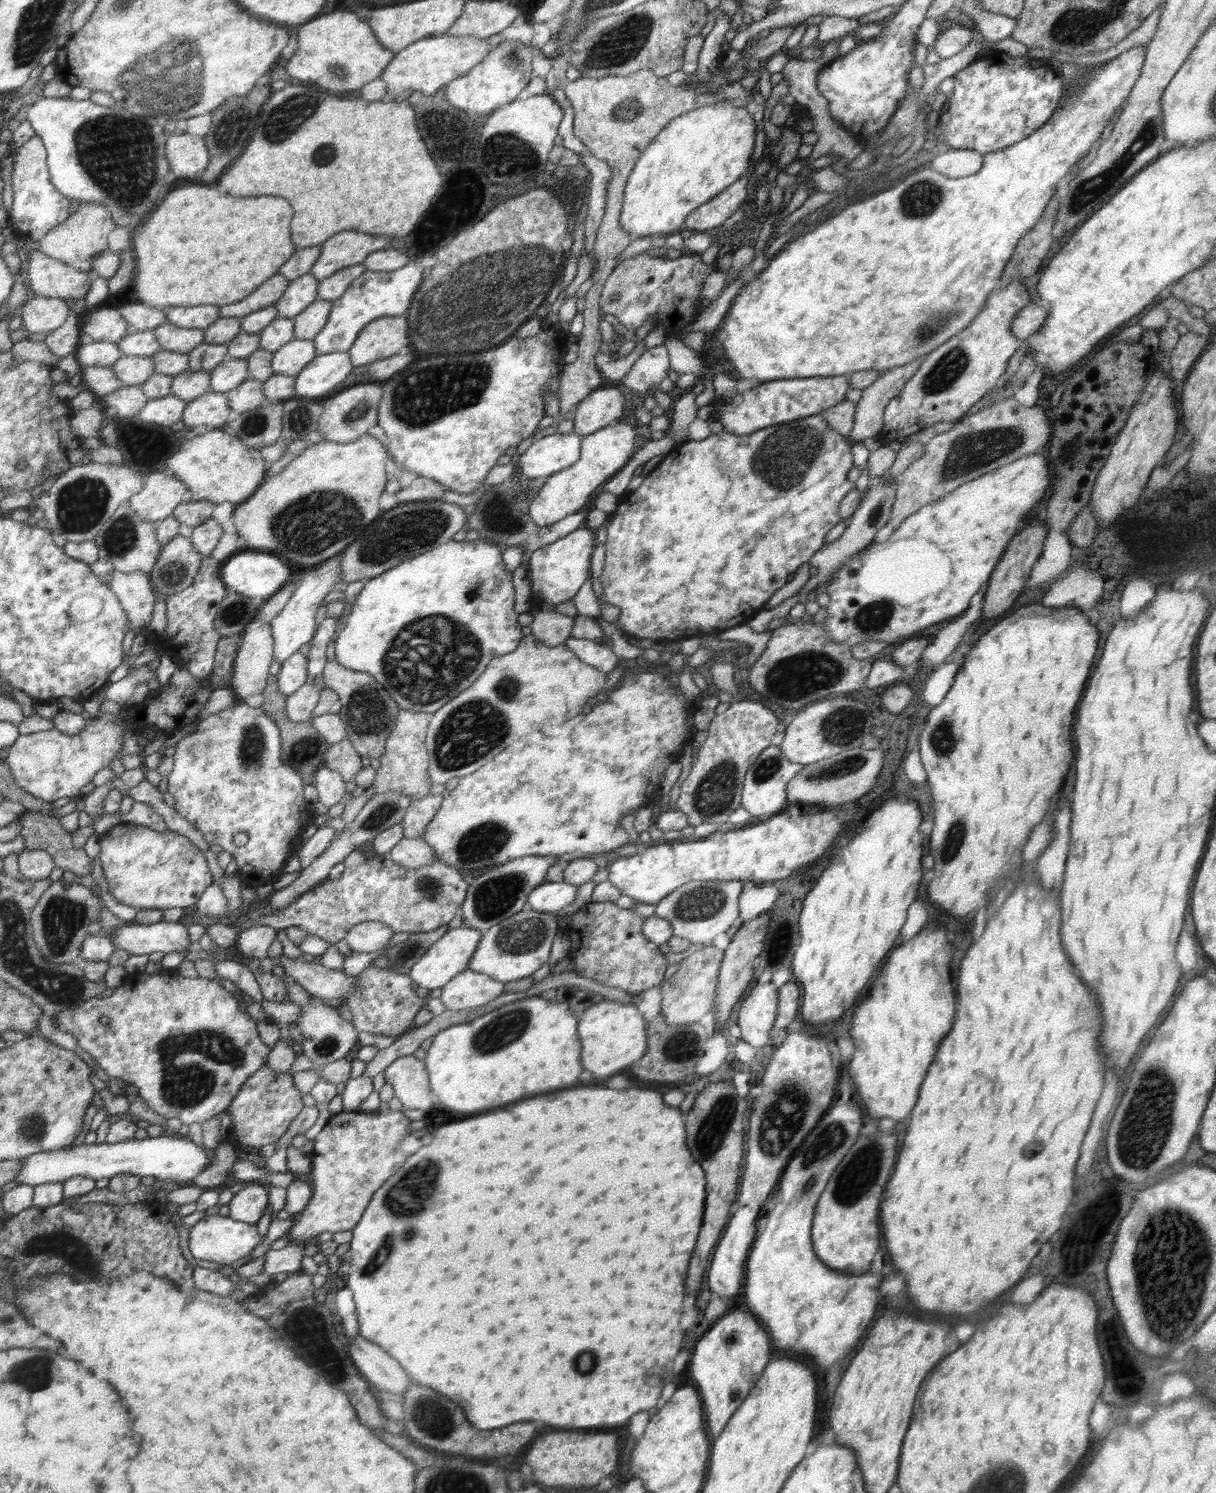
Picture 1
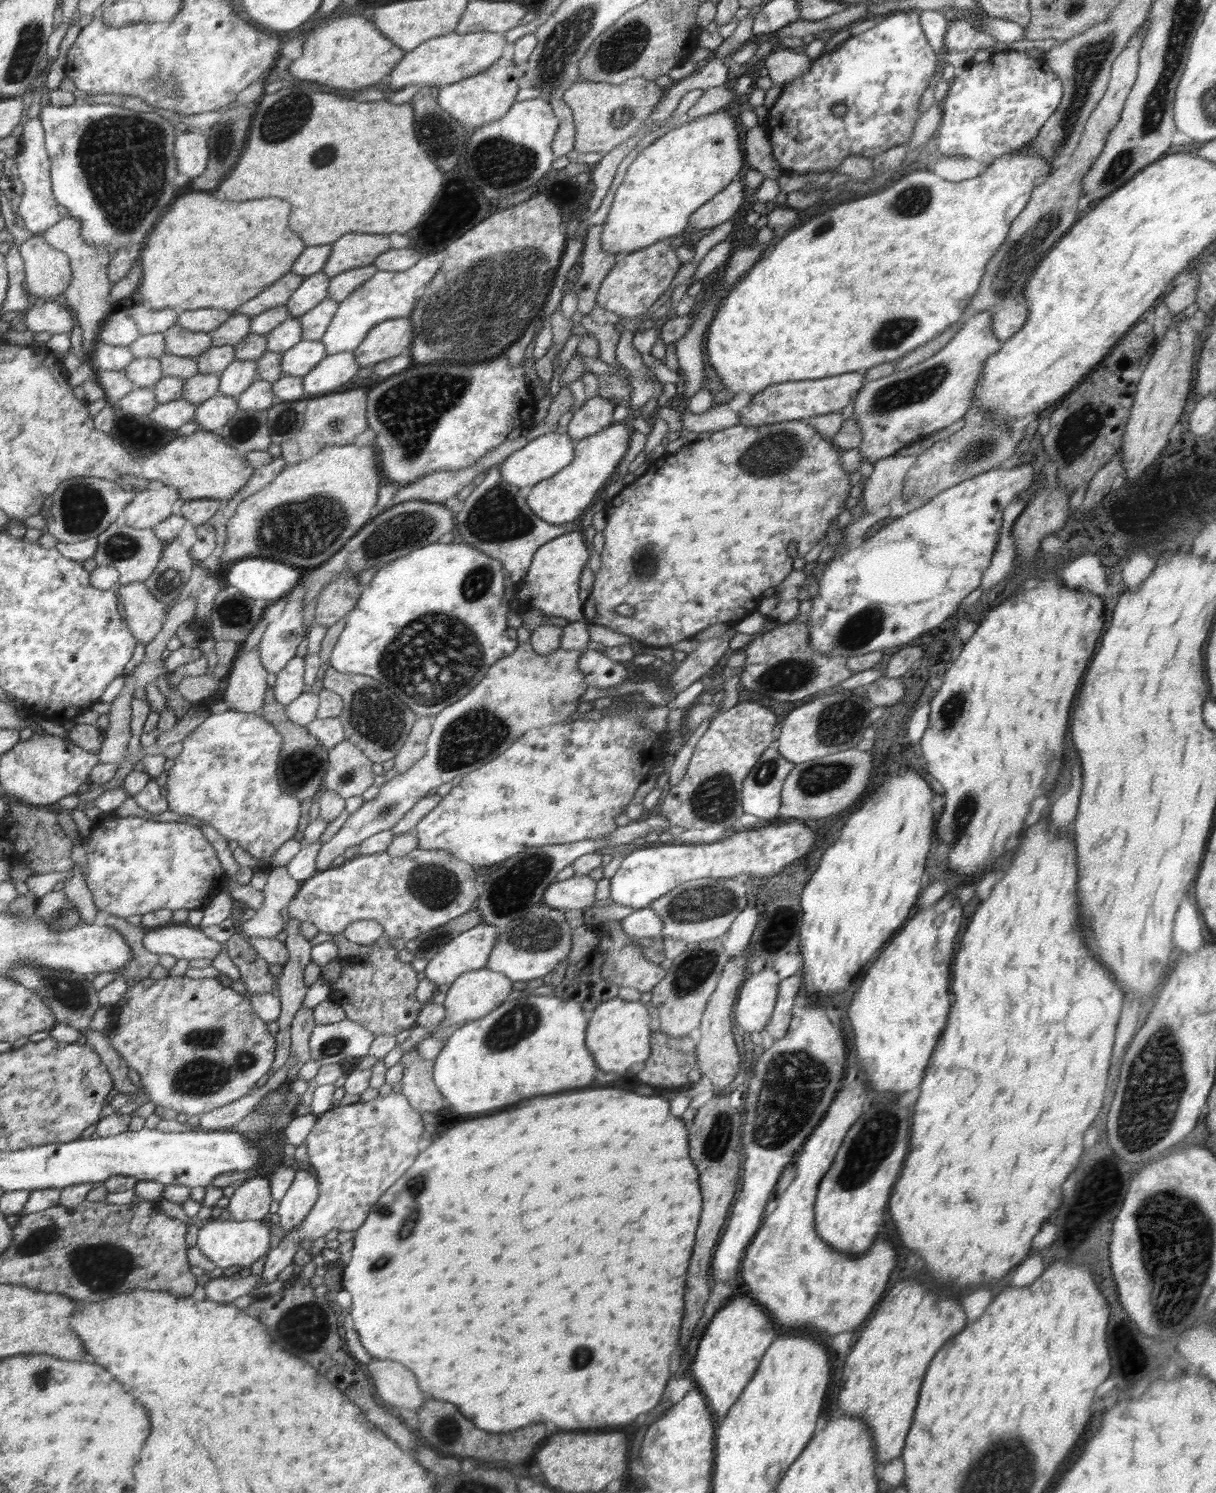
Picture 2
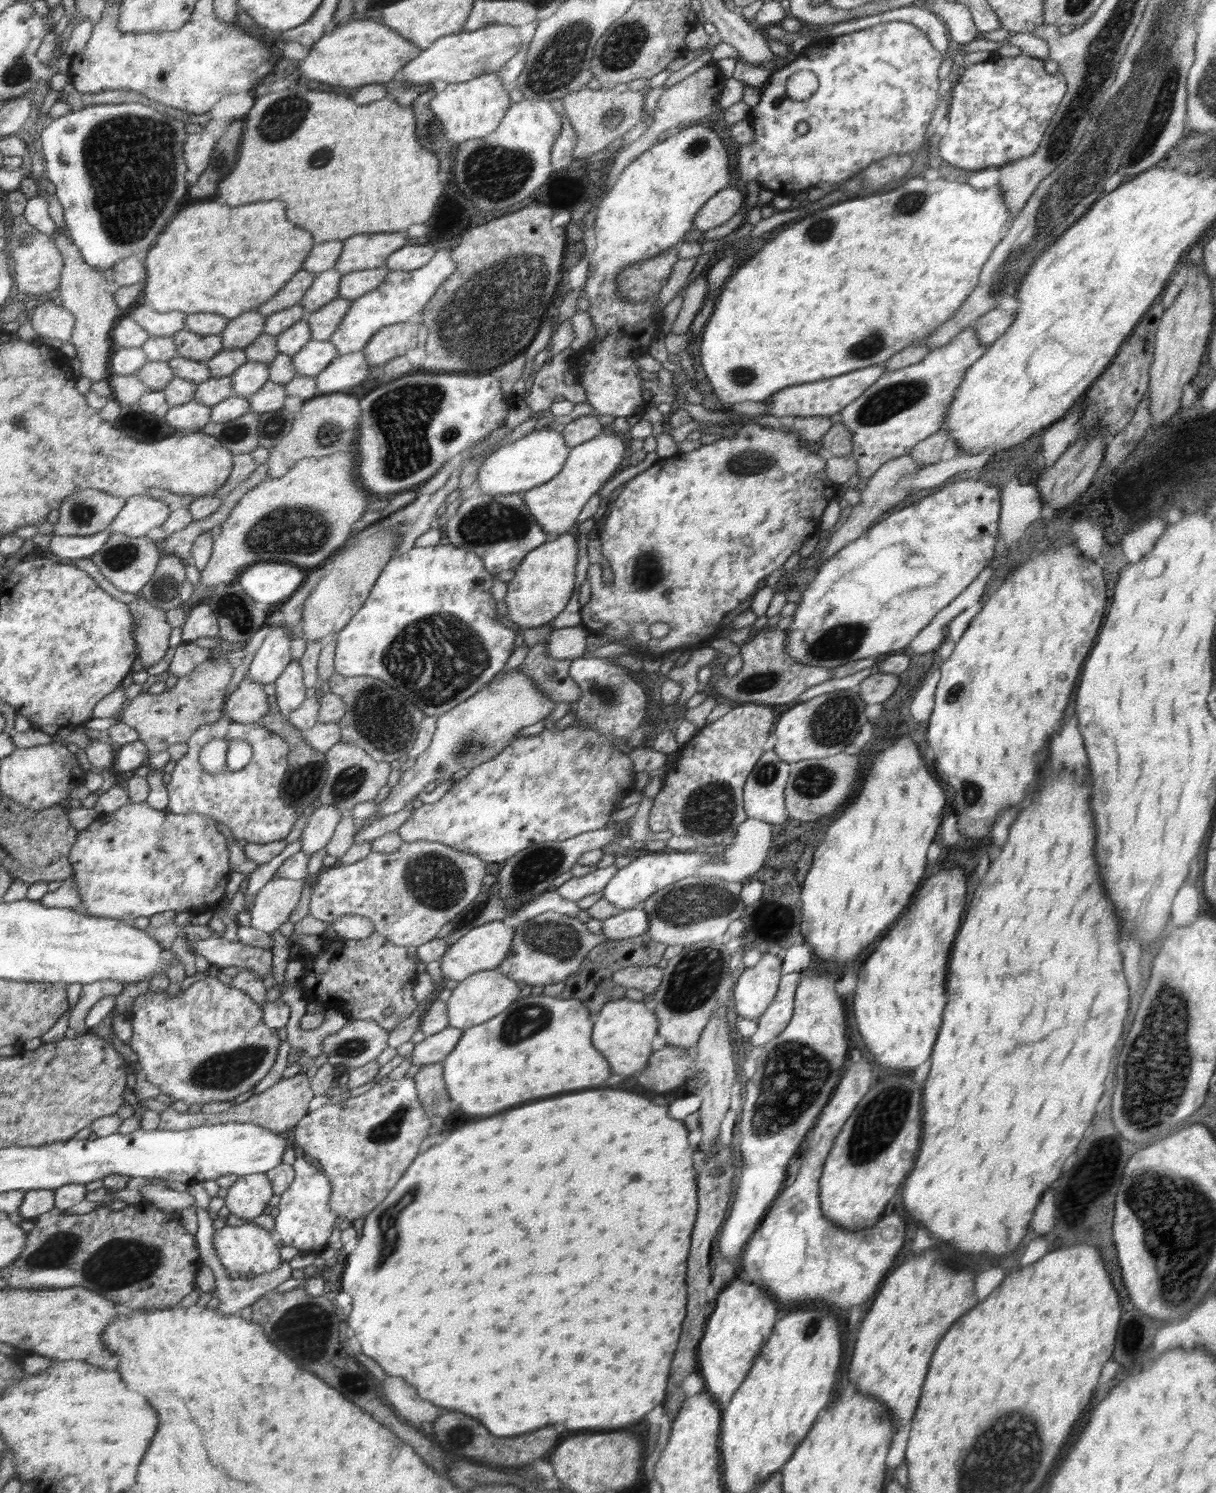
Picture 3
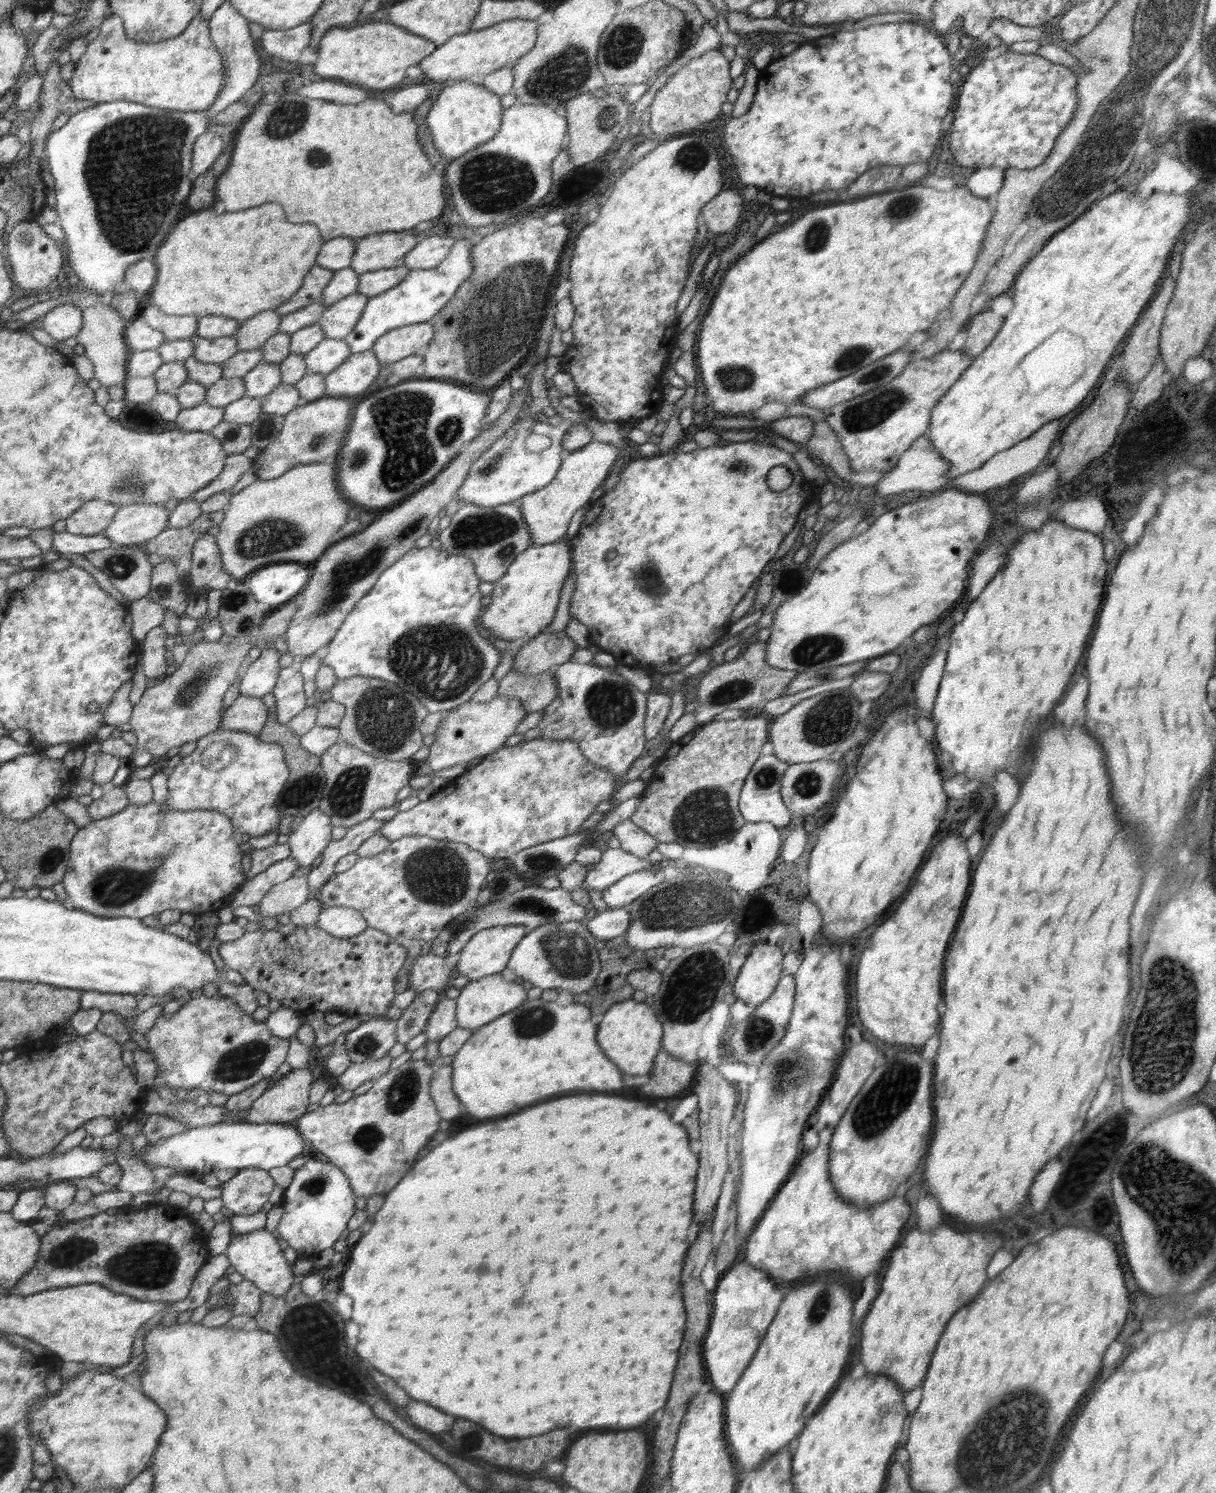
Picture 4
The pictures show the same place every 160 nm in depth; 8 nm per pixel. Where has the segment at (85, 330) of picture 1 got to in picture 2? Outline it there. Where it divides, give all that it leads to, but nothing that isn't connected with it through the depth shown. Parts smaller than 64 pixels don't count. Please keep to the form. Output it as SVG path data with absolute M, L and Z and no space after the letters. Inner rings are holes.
M118 309L116 314L108 317L99 330L100 342L114 346L128 346L140 335L136 323L123 309Z

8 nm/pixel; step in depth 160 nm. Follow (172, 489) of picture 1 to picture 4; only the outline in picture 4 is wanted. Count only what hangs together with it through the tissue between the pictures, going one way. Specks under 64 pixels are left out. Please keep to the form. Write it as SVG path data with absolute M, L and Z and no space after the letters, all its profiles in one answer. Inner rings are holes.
M134 503L120 507L103 533L112 543L140 547L146 541L150 541L164 532L166 524L169 524L169 518L168 512L164 510L164 504Z

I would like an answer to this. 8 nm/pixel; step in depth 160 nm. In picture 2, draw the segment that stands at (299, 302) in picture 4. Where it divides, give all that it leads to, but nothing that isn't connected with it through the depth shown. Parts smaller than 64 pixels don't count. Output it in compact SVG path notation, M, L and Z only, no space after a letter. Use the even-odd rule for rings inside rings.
M294 271L279 278L268 289L264 289L260 296L252 298L243 306L236 309L232 314L244 313L248 316L258 316L261 312L274 308L275 306L286 305L295 290L304 282L304 276Z

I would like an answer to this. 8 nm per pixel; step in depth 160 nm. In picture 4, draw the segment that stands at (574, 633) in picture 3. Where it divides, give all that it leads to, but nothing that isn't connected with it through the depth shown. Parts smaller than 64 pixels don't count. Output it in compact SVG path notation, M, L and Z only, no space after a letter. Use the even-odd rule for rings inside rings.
M564 631L539 634L517 652L511 670L538 674L570 661L576 652L574 641Z

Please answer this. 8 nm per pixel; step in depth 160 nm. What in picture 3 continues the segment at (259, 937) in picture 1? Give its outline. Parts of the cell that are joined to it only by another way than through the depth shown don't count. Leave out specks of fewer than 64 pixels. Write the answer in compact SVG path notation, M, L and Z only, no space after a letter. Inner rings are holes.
M272 877L257 892L254 902L247 909L251 914L251 927L267 933L278 930L296 908L303 884L302 879Z

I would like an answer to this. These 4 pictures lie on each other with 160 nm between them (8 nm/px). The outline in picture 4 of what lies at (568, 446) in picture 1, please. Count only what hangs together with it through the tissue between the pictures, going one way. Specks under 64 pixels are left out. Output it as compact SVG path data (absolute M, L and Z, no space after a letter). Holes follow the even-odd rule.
M532 418L514 424L475 460L459 488L459 493L456 494L457 498L463 504L495 507L516 502L528 493L535 493L550 485L555 480L554 476L558 476L558 468L563 464L562 438L572 425L574 423L568 419L563 419L558 426L550 426Z

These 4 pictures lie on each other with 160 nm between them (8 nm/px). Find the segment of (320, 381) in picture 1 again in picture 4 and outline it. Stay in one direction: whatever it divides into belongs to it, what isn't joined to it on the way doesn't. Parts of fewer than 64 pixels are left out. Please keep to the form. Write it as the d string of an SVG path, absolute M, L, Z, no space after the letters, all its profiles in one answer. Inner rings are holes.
M373 350L352 354L338 368L325 374L325 396L356 396L364 392L380 372L378 361Z

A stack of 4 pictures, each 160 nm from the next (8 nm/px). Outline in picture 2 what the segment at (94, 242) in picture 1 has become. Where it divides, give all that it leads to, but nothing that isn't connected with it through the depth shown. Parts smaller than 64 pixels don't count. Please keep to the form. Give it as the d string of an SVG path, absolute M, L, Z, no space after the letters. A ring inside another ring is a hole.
M64 217L63 221L58 221L54 226L51 226L50 229L40 235L50 243L52 248L66 253L71 261L71 284L68 285L68 288L63 292L60 299L70 310L76 312L78 322L80 322L81 329L84 331L82 333L83 347L80 354L82 363L76 371L71 372L71 386L78 387L84 381L92 379L94 372L96 372L90 366L90 362L88 362L88 354L92 352L88 348L94 346L96 336L99 336L99 330L102 328L104 322L102 314L106 314L108 308L112 308L106 302L108 294L111 294L110 278L108 275L111 251L108 248L88 244L82 235L81 222L76 221L74 217Z

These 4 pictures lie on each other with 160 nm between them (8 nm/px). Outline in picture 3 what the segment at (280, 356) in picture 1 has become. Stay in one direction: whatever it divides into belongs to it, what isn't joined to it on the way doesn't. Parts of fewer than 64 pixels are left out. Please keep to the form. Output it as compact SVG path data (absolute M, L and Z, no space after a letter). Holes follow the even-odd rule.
M310 339L298 354L292 356L296 372L304 376L316 376L322 372L334 358L338 358L335 346L328 341Z

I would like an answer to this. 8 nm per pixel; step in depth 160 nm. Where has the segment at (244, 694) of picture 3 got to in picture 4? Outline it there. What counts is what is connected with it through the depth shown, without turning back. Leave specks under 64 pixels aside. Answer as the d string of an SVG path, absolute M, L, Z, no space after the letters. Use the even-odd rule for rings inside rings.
M238 696L236 701L223 713L221 727L234 732L258 734L268 717L268 708L260 698Z

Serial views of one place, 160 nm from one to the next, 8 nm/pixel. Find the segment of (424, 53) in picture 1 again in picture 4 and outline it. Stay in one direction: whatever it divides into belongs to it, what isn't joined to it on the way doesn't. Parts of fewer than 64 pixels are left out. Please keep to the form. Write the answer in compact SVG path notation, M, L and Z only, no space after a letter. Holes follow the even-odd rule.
M520 18L504 21L487 29L468 31L456 35L436 48L430 56L419 62L424 75L435 84L452 86L458 81L469 80L474 75L491 74L504 66L516 65L516 61L530 52L538 40L541 20L522 20Z

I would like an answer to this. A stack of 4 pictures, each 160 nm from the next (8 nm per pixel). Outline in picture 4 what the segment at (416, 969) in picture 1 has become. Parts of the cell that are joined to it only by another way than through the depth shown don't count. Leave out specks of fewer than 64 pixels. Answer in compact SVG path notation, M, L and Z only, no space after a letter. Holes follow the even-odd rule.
M524 925L495 926L477 932L456 956L456 972L470 980L502 973L515 946L527 936Z

